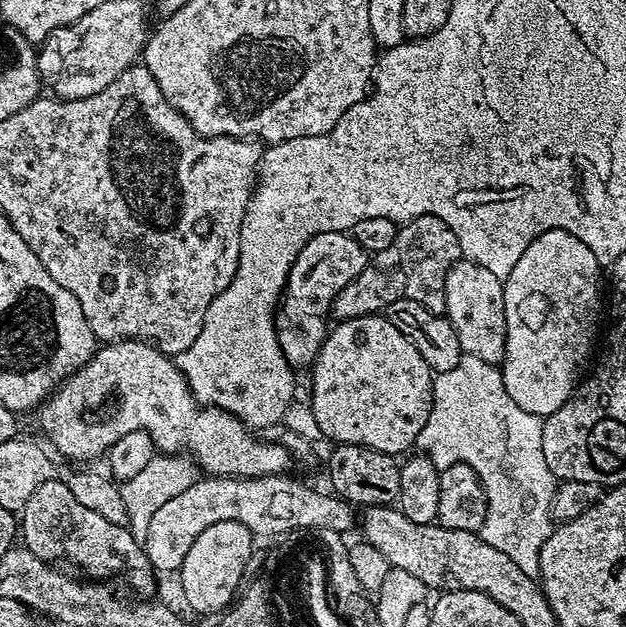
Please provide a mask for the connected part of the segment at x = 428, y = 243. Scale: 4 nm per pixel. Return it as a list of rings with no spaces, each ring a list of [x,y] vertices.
[[[426,213],[402,222],[389,247],[368,260],[365,271],[337,295],[330,316],[336,322],[382,314],[389,303],[409,299],[421,303],[429,311],[446,314],[445,279],[450,269],[461,260],[457,235],[441,218]]]

